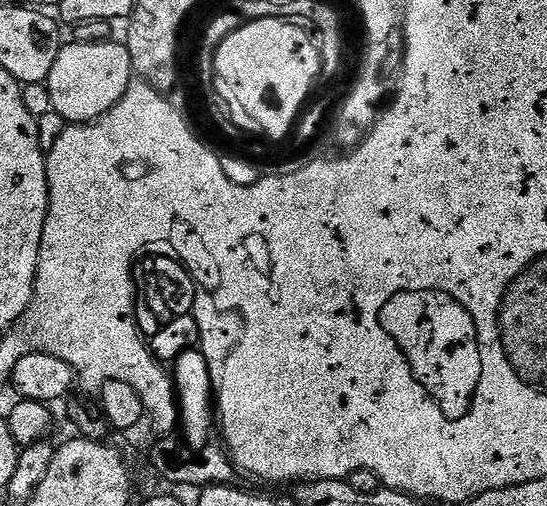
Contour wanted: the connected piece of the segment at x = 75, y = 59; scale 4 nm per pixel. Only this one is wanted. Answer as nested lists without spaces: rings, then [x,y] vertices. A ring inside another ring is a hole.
[[[85,41],[82,45],[66,44],[61,54],[55,59],[55,67],[51,67],[51,75],[48,79],[49,94],[53,104],[53,113],[61,116],[65,123],[83,125],[97,120],[104,113],[110,113],[123,99],[129,82],[134,80],[135,70],[133,60],[129,54],[128,44],[116,45],[113,41]]]

